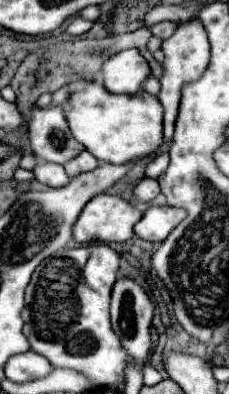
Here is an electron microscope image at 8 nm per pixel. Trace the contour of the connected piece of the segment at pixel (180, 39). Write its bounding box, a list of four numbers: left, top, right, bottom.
[158,20,210,140]

